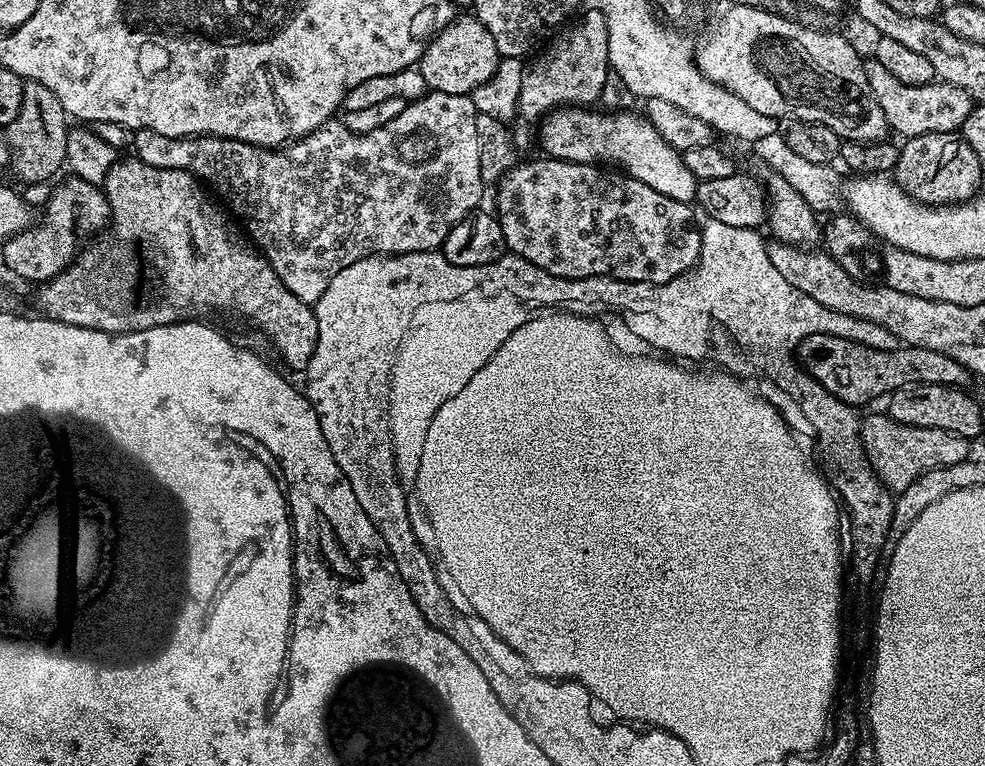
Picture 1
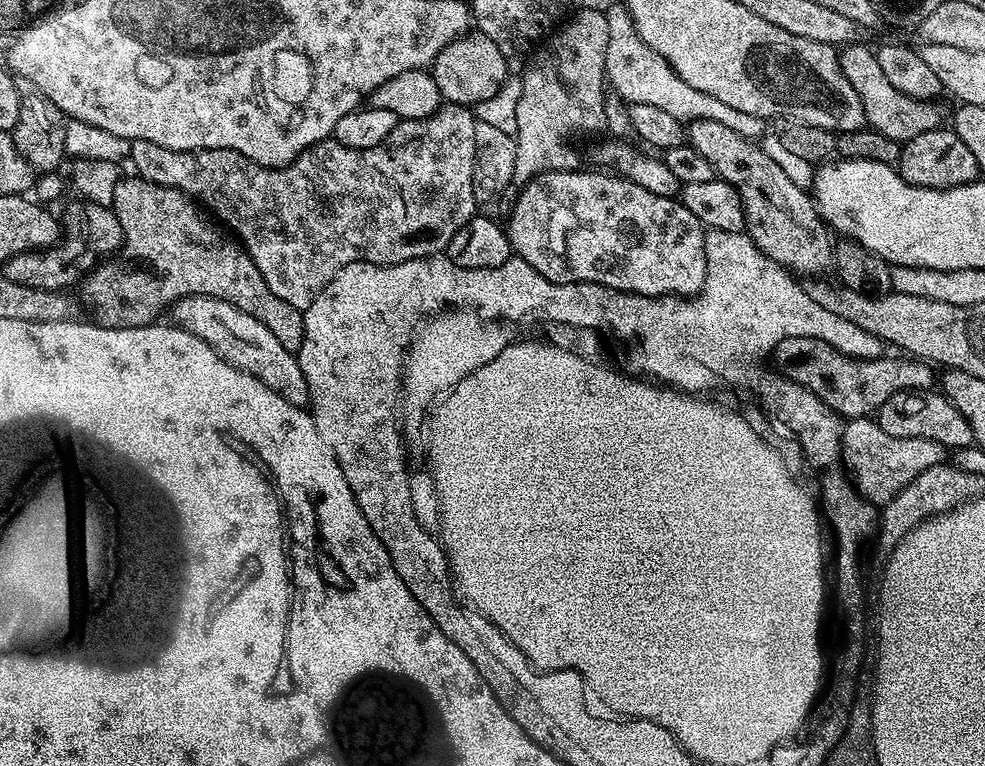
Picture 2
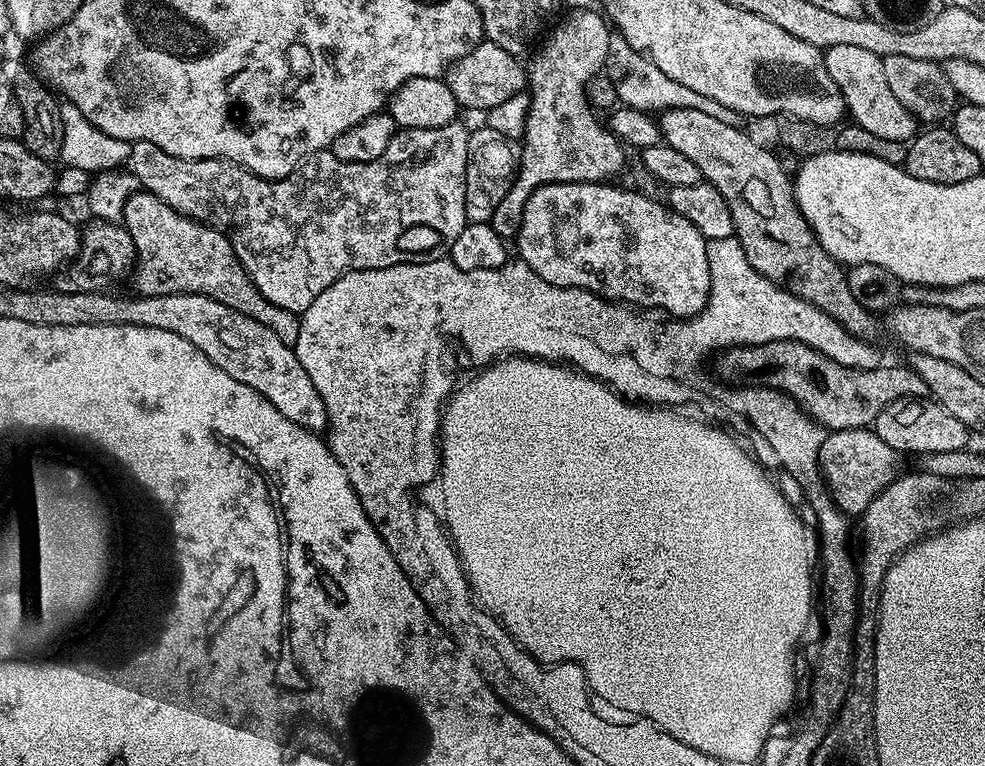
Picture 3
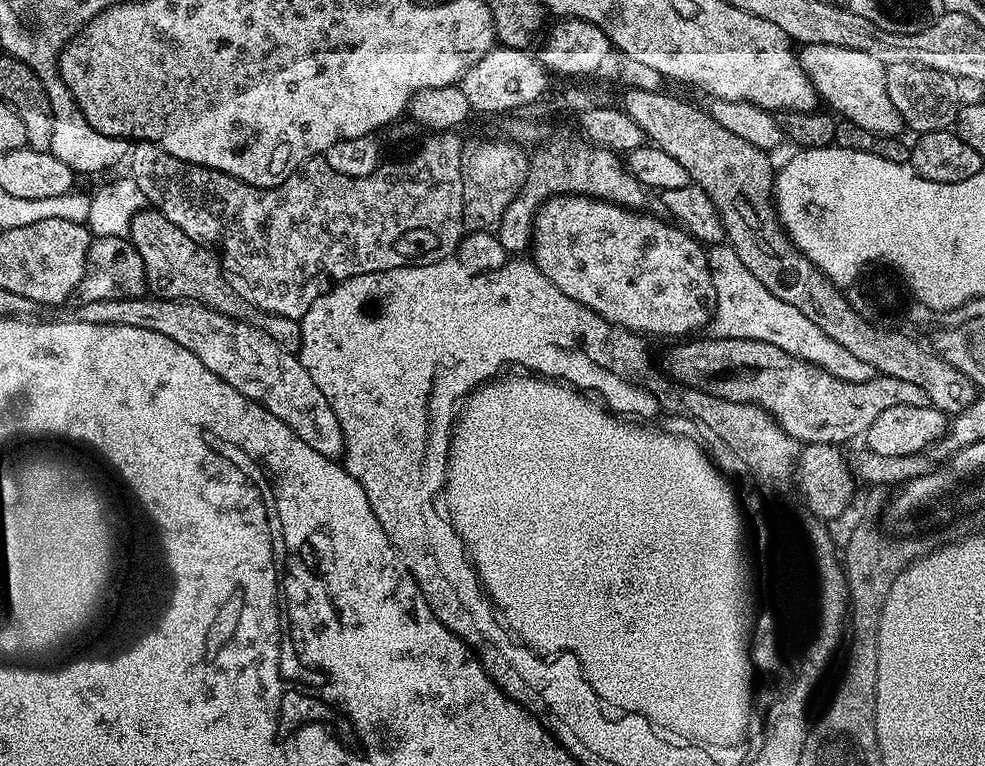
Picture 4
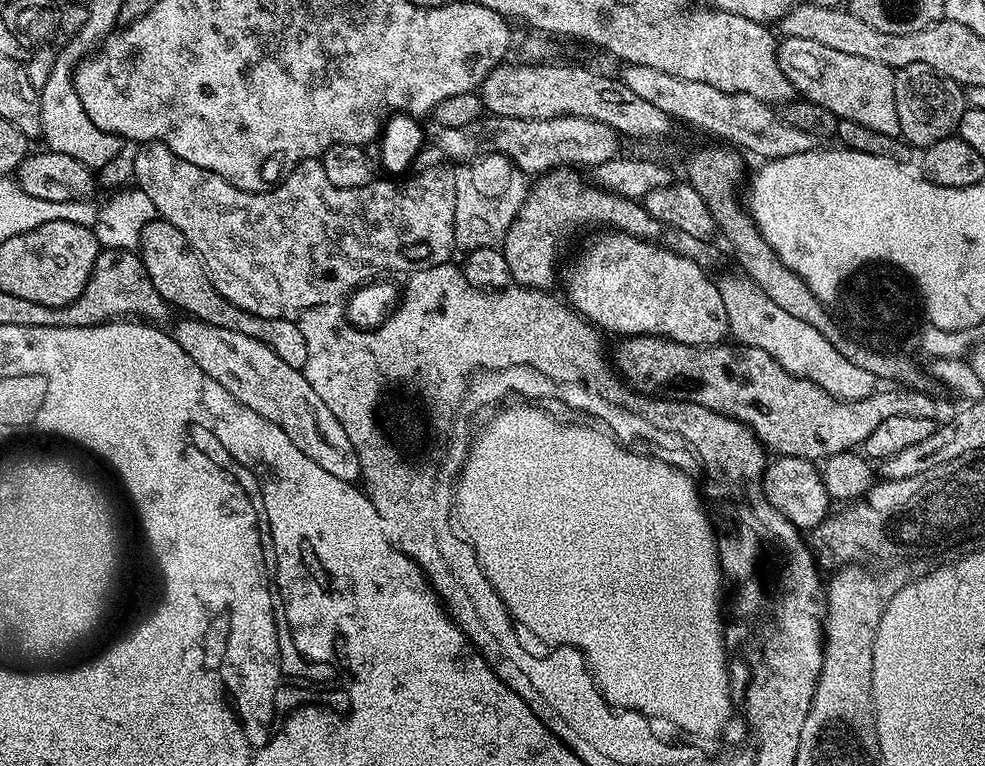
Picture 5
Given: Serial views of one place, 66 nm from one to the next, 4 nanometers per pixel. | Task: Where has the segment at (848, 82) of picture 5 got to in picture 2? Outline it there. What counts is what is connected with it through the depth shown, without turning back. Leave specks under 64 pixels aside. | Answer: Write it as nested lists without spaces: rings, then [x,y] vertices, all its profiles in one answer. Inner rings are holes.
[[[853,42],[841,47],[838,52],[840,69],[850,86],[858,94],[861,106],[864,107],[864,119],[870,125],[872,131],[886,134],[886,138],[894,138],[901,142],[907,142],[918,138],[918,134],[929,132],[941,127],[940,112],[936,106],[929,106],[925,101],[915,100],[890,86],[882,66],[878,66],[878,58],[875,51],[861,42]]]

